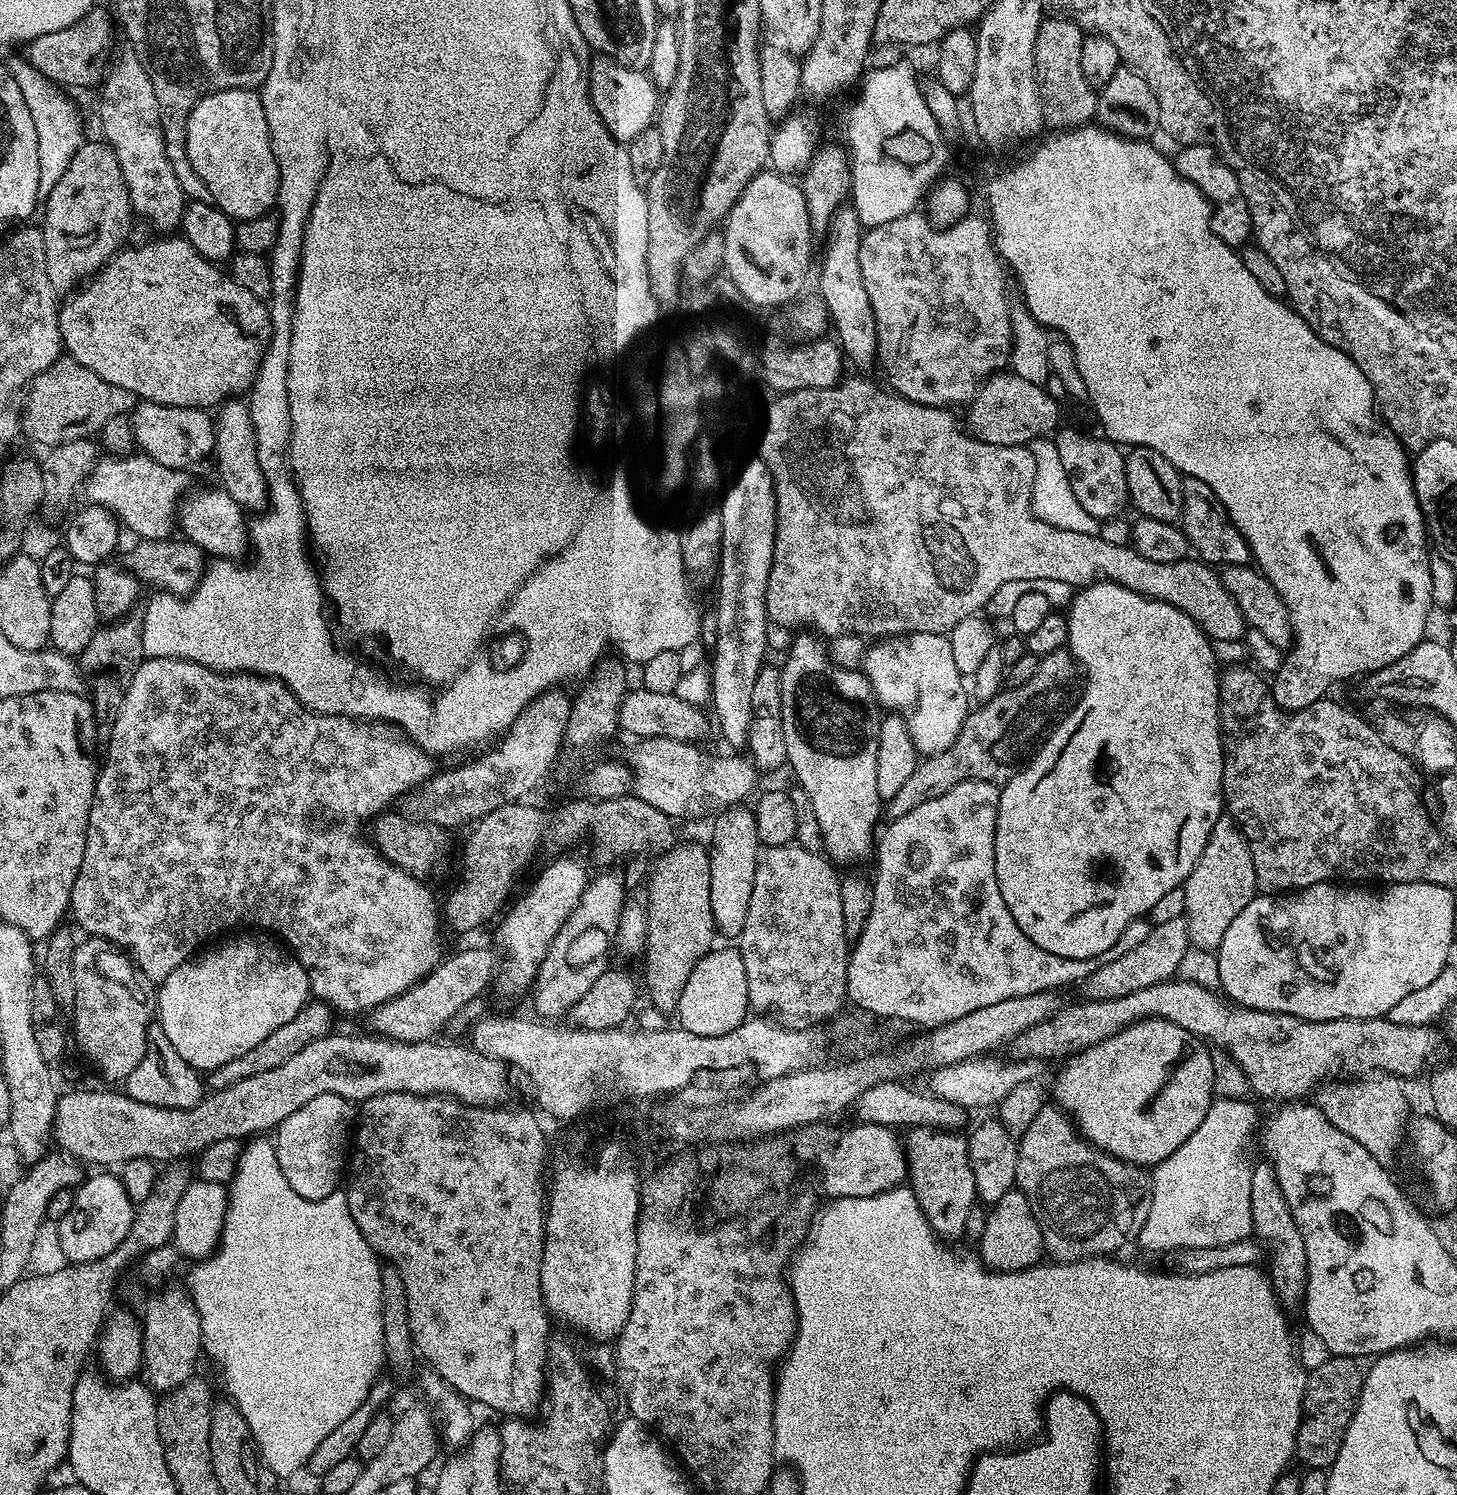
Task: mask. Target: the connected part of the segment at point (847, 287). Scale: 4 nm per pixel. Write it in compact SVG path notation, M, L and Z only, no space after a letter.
M842 206L828 224L824 244L824 257L819 257L820 289L818 295L828 307L831 325L836 328L835 339L843 355L860 368L875 365L878 360L878 330L874 322L874 310L870 306L870 294L866 294L866 282L862 279L862 265L858 262L862 225L855 207Z

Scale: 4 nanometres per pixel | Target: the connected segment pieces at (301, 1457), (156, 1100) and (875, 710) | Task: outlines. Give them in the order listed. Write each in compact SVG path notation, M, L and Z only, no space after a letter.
M252 1138L243 1145L244 1153L239 1153L234 1164L234 1171L228 1191L228 1208L225 1211L224 1228L221 1230L220 1243L215 1252L199 1262L193 1263L188 1272L186 1291L191 1296L200 1315L202 1326L203 1351L218 1367L224 1371L224 1384L228 1387L227 1395L238 1406L242 1418L250 1426L256 1439L258 1455L276 1476L292 1476L301 1467L307 1465L315 1448L336 1426L341 1419L346 1419L358 1406L362 1406L367 1392L385 1367L382 1334L382 1294L380 1293L381 1261L374 1255L366 1238L358 1230L350 1214L348 1197L337 1190L321 1200L307 1200L291 1189L290 1182L283 1176L283 1170L276 1160L277 1148L271 1139Z
M158 1026L149 1027L146 1052L142 1054L142 1062L134 1066L126 1081L126 1095L138 1102L146 1102L150 1106L166 1106L167 1108L193 1108L206 1095L206 1084L201 1073L192 1068L174 1050L170 1038Z
M800 634L796 641L791 641L792 649L788 652L788 661L782 664L780 668L780 677L782 678L782 718L784 719L784 729L786 730L786 754L788 755L787 767L792 768L792 772L796 775L795 783L800 785L802 790L809 795L811 805L814 806L815 817L821 827L822 838L824 839L823 851L826 853L827 859L833 865L852 864L848 866L856 866L859 860L864 860L873 855L874 837L877 835L876 823L880 820L880 812L882 816L882 801L878 794L878 781L876 781L876 767L878 766L878 730L880 729L880 721L882 719L882 709L876 702L876 695L870 686L870 682L864 677L863 671L854 669L843 669L842 666L836 665L829 653L826 651L826 644L823 639L817 638L812 634Z

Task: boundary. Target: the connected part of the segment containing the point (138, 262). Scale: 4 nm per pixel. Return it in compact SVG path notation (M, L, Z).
M172 234L167 238L156 239L160 240L153 240L152 238L139 246L121 248L83 287L73 291L65 299L69 299L65 304L63 301L59 305L60 339L63 351L71 359L76 360L82 366L86 366L86 370L94 370L94 374L98 374L98 378L102 378L114 386L122 386L122 390L132 393L141 401L149 400L162 406L215 409L225 400L239 397L251 388L256 372L260 368L260 361L263 359L265 349L268 346L269 336L272 334L271 314L267 303L261 297L250 294L250 290L238 286L238 282L234 282L227 271L220 269L219 272L216 269L219 267L213 261L202 258L202 254L198 254L198 250L194 250L194 246L190 246L190 242L185 240L183 235Z

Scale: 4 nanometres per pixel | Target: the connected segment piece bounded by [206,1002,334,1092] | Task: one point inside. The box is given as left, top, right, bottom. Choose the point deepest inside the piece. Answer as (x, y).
(314, 1021)

